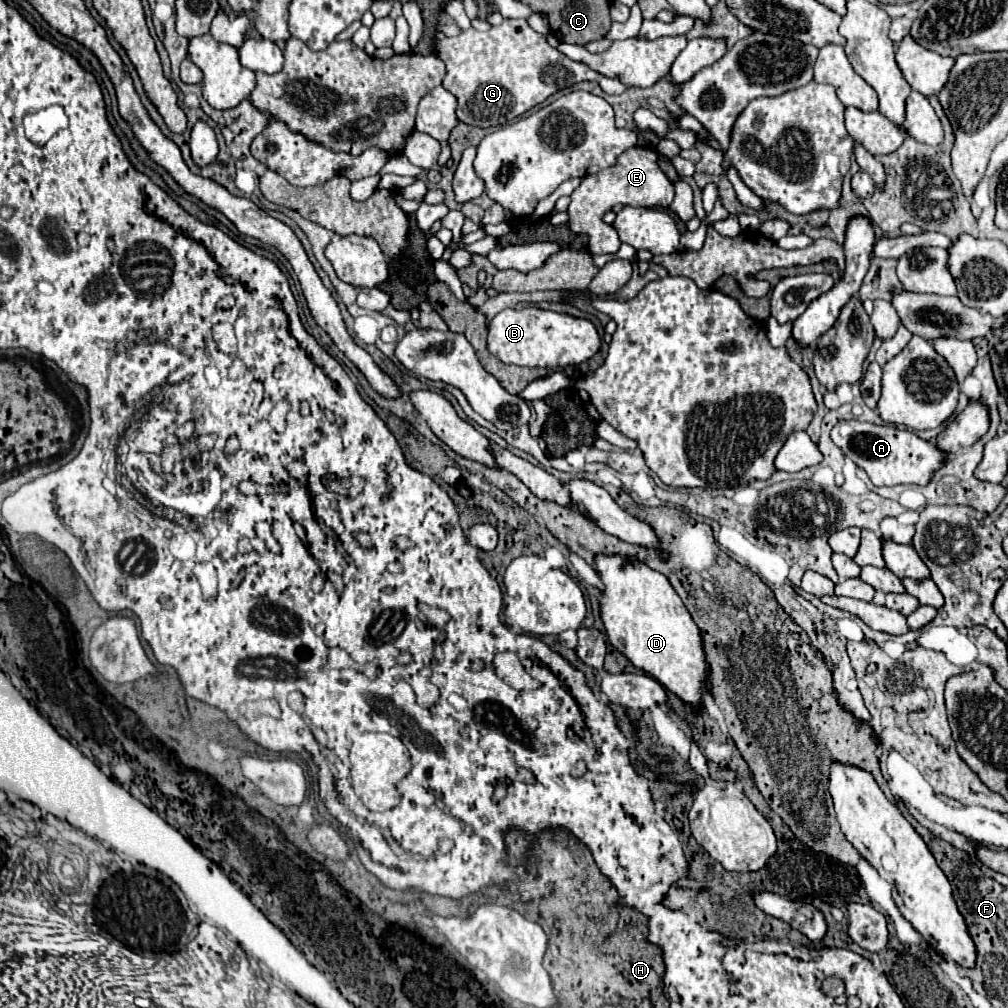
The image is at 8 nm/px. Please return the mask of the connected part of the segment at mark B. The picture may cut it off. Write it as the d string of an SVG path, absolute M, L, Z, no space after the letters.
M537 307L525 309L503 309L489 323L487 349L503 363L523 367L563 367L577 365L591 359L599 351L599 335L591 321L575 319L571 315L545 311Z

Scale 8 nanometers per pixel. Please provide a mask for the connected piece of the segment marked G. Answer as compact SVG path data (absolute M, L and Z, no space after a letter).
M503 19L503 23L499 27L491 27L489 31L483 31L483 33L469 27L469 29L461 31L459 35L453 35L453 37L445 35L437 27L433 45L435 45L437 57L447 67L443 87L457 97L457 119L461 123L467 123L473 127L489 129L489 127L505 125L507 121L523 115L531 107L543 103L555 91L559 91L563 87L571 87L573 83L579 83L579 81L597 81L607 95L617 95L617 93L623 93L627 89L619 79L603 77L603 75L595 73L593 69L589 69L587 65L577 63L577 61L569 59L567 55L563 55L561 51L557 51L555 47L551 47L547 41L547 35L537 33L527 23L527 19Z

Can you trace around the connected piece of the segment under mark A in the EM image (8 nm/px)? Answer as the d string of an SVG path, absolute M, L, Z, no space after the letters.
M857 419L839 421L831 429L833 443L849 457L857 467L861 467L873 485L897 485L897 483L915 483L927 485L933 471L943 465L943 453L935 447L935 443L919 439L915 433L907 429L899 429L895 425L873 425Z

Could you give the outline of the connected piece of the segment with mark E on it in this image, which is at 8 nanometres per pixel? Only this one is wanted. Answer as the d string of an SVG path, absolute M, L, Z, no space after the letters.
M631 147L623 155L617 157L617 163L587 175L581 185L571 193L571 205L569 205L569 229L573 233L587 233L589 235L589 251L593 255L603 253L615 253L621 245L617 233L609 229L601 221L601 215L611 211L613 205L633 205L633 207L657 207L665 209L671 205L675 197L675 185L667 179L667 175L657 165L657 151L645 149L645 147Z

